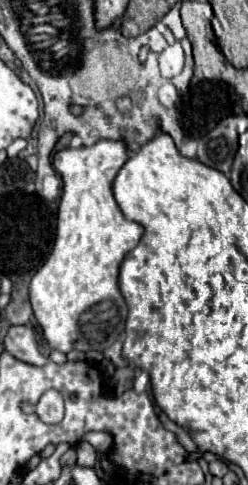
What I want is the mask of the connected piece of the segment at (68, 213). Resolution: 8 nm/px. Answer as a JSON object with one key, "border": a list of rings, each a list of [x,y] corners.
{"border":[[[100,140],[92,146],[64,148],[54,154],[54,169],[62,179],[56,240],[50,258],[42,264],[42,268],[34,274],[30,282],[30,304],[34,308],[36,320],[42,326],[44,338],[48,340],[50,348],[56,348],[60,352],[70,352],[70,350],[104,352],[124,332],[128,306],[118,290],[118,266],[122,264],[122,258],[130,250],[134,250],[134,246],[140,242],[144,234],[138,222],[132,222],[122,214],[112,194],[114,178],[126,160],[128,156],[126,156],[124,140]]]}

